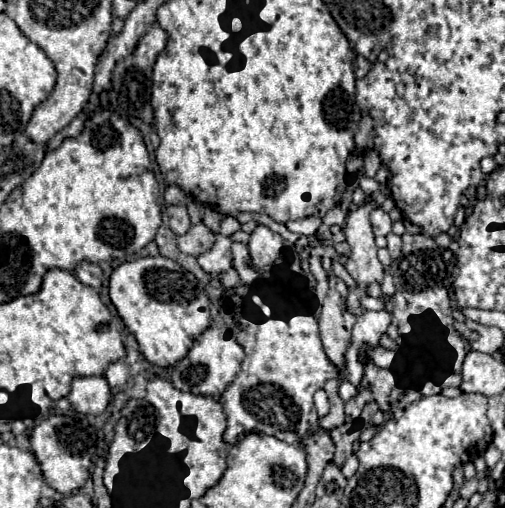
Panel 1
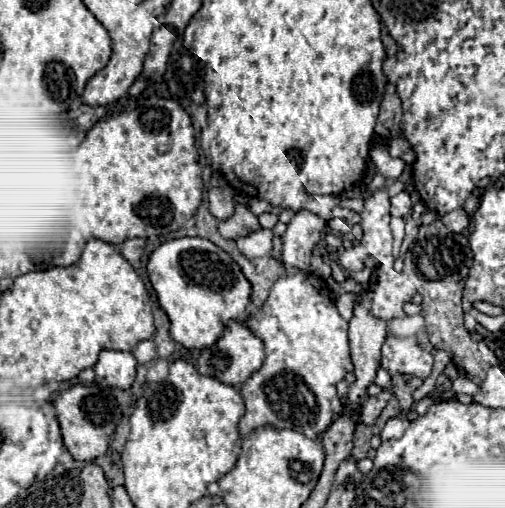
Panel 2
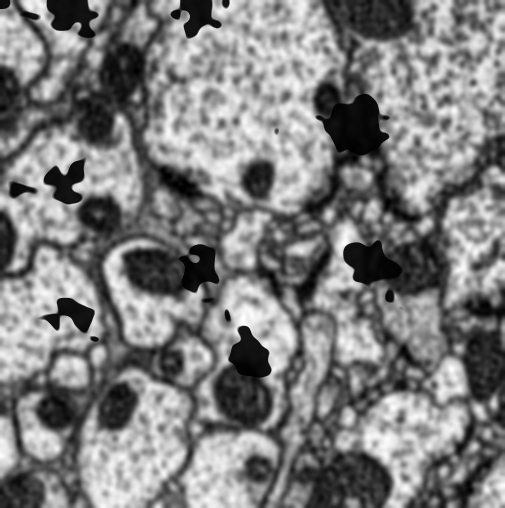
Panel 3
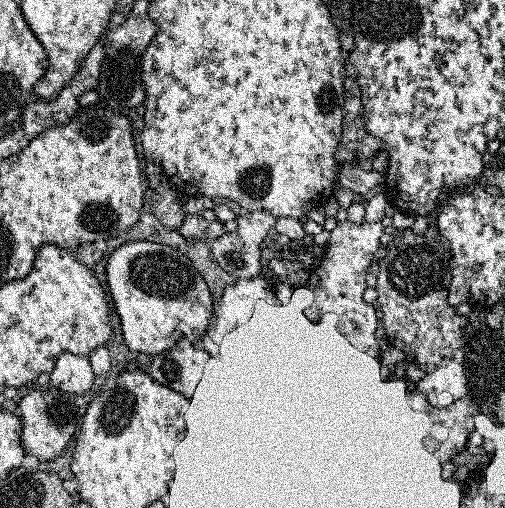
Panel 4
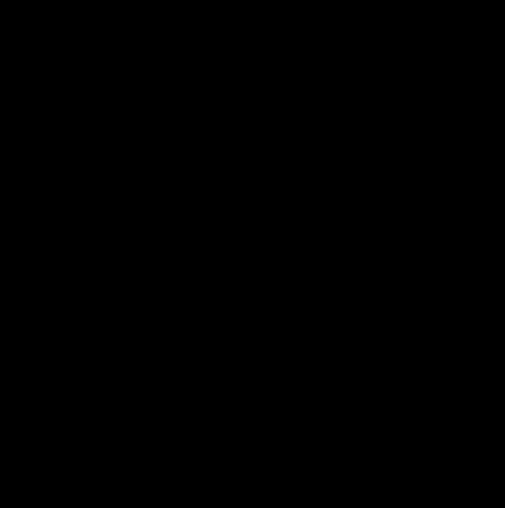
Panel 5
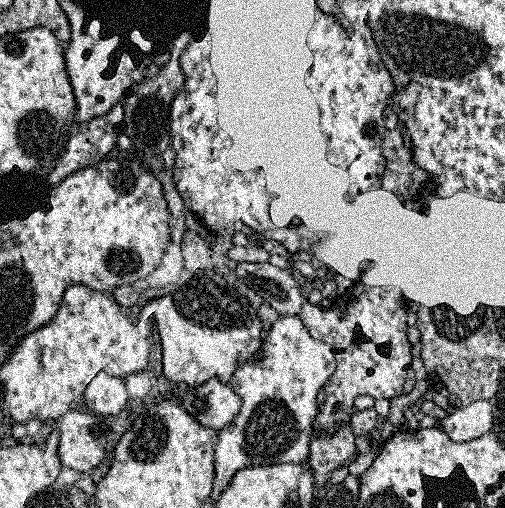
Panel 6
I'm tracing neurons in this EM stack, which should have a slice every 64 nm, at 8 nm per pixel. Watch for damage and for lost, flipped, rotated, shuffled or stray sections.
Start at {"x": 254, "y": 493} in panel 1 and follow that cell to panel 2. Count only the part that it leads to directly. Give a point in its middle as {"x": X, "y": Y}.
{"x": 278, "y": 468}

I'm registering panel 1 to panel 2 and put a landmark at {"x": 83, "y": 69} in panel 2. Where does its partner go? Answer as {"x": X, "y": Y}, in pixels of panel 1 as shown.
{"x": 30, "y": 102}

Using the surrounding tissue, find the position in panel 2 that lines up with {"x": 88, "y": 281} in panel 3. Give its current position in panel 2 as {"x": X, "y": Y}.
{"x": 141, "y": 280}

